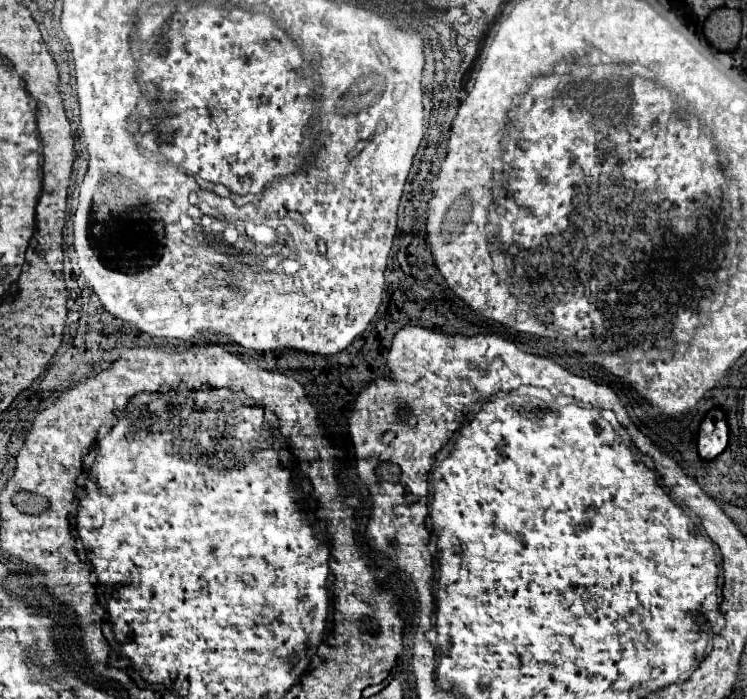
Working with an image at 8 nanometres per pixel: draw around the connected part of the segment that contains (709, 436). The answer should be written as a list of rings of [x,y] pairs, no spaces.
[[[710,410],[704,418],[698,434],[698,454],[702,460],[714,460],[726,450],[728,444],[728,426],[722,410]]]

